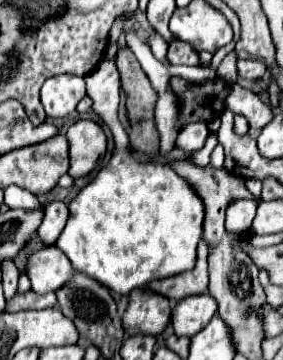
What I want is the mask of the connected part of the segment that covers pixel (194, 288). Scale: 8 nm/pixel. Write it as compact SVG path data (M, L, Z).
M201 239L199 249L197 249L197 263L191 271L179 273L179 275L173 275L173 277L165 277L161 281L151 281L149 289L169 297L171 301L179 301L179 299L189 297L189 295L207 293L207 283L209 283L207 253L209 253L207 251L207 241Z

